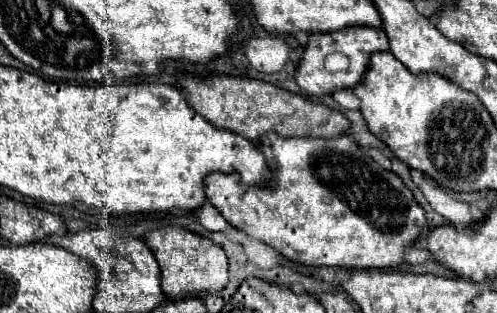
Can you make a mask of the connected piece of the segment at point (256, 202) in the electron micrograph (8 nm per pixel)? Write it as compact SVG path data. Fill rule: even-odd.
M266 134L260 150L274 174L274 186L252 188L242 186L236 174L214 172L204 182L208 202L238 230L276 248L288 260L308 266L338 266L338 268L376 268L398 270L404 264L404 254L416 240L428 234L428 220L424 208L416 202L414 194L394 174L380 168L366 152L350 138L278 138Z

